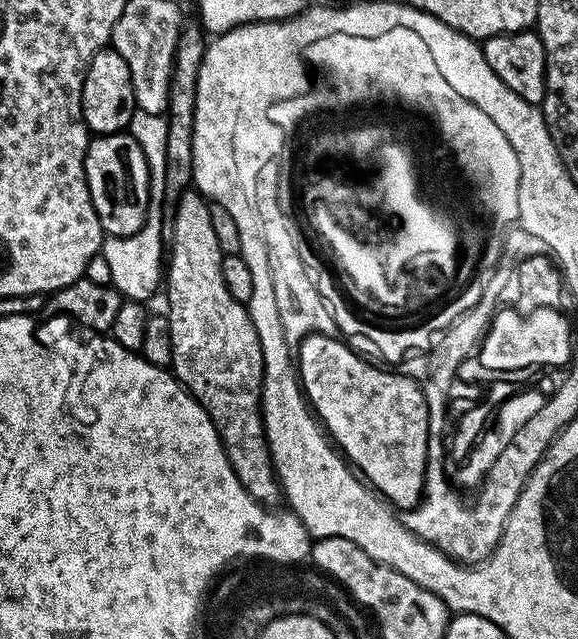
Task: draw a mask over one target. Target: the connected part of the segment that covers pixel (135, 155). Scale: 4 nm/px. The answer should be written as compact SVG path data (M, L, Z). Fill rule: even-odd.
M129 133L103 134L90 141L89 151L85 153L85 179L99 224L108 237L126 238L147 225L151 168Z

